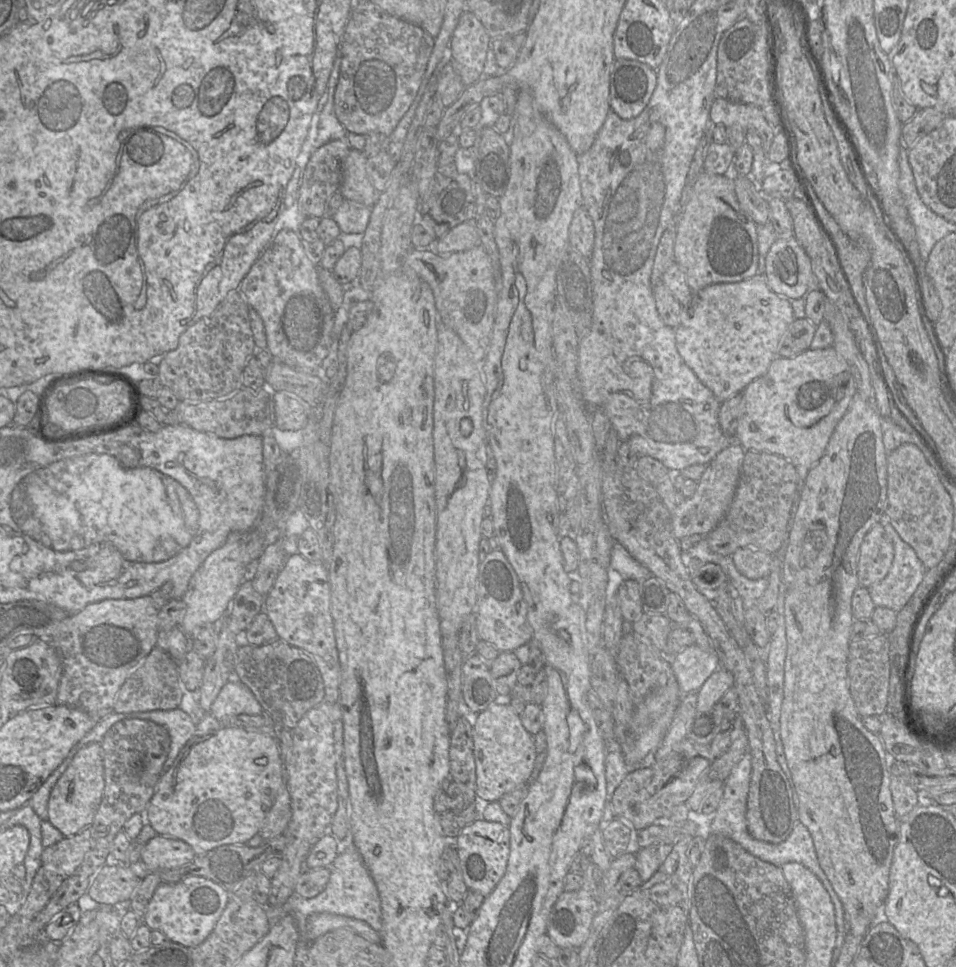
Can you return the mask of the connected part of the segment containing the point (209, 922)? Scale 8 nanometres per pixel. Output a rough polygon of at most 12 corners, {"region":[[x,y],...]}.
{"region":[[190,876],[162,882],[142,923],[194,948],[232,895]]}

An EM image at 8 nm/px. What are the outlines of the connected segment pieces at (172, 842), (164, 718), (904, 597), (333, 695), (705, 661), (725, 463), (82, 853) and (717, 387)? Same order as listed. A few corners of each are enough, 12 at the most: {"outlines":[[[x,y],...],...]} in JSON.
{"outlines":[[[156,835],[143,847],[146,872],[175,869],[196,857],[186,842]],[[179,708],[133,712],[168,730],[171,744],[164,772],[196,734],[196,724]],[[885,512],[893,544],[885,578],[868,587],[876,607],[898,612],[927,569]],[[288,556],[263,612],[314,659],[324,701],[341,666],[327,564]],[[697,644],[668,658],[681,694],[697,693],[720,667]],[[735,443],[707,464],[671,512],[678,540],[707,536],[734,498],[745,452]],[[90,826],[44,848],[42,865],[68,877],[91,845]],[[763,273],[692,292],[678,353],[723,403],[795,320]]]}

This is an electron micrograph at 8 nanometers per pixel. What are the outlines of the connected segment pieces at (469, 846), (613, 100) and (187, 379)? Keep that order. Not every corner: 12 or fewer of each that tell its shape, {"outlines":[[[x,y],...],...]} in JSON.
{"outlines":[[[477,818],[454,846],[470,890],[488,896],[504,876],[509,828]],[[615,59],[609,105],[638,116],[657,85],[657,70]],[[231,291],[163,354],[179,401],[243,387],[255,350],[249,306]]]}

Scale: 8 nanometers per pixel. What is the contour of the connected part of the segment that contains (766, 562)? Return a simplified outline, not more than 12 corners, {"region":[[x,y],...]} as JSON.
{"region":[[750,547],[731,557],[752,580],[768,578],[773,554]]}

